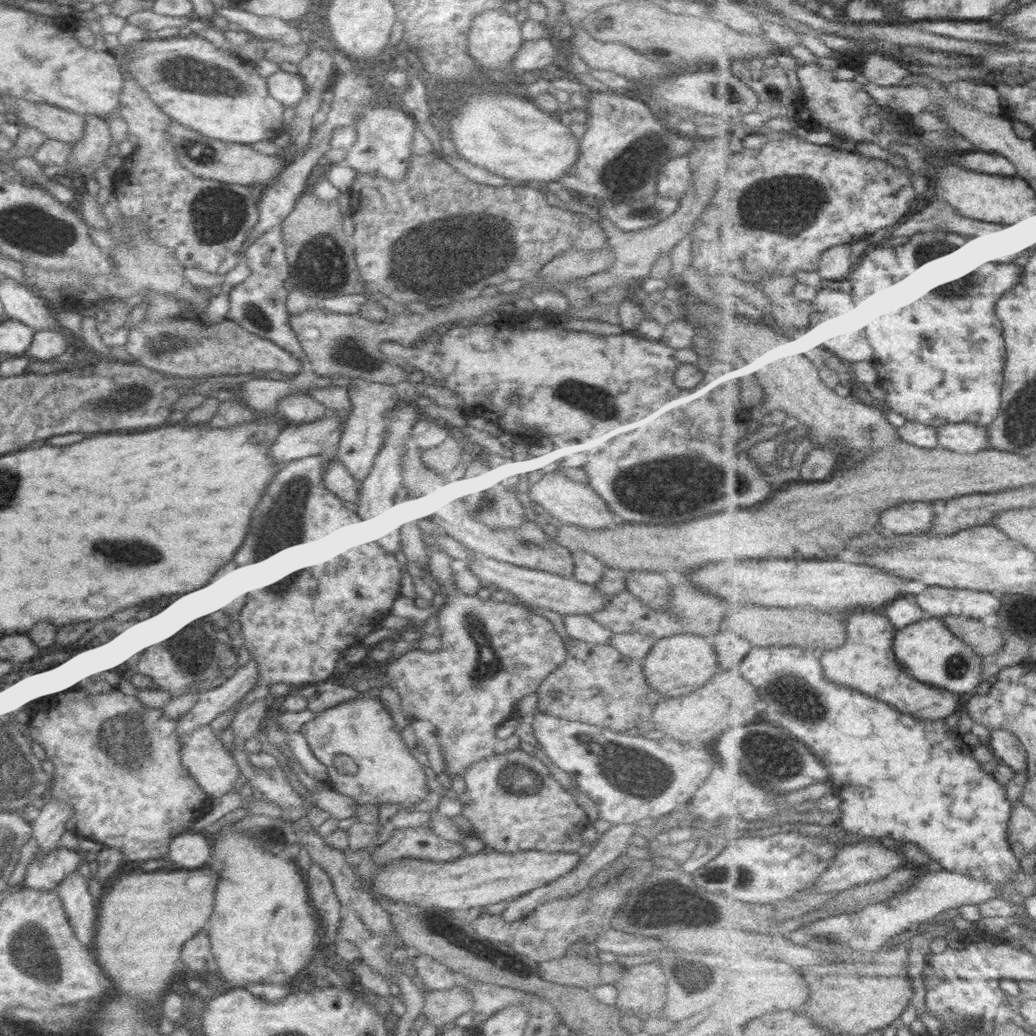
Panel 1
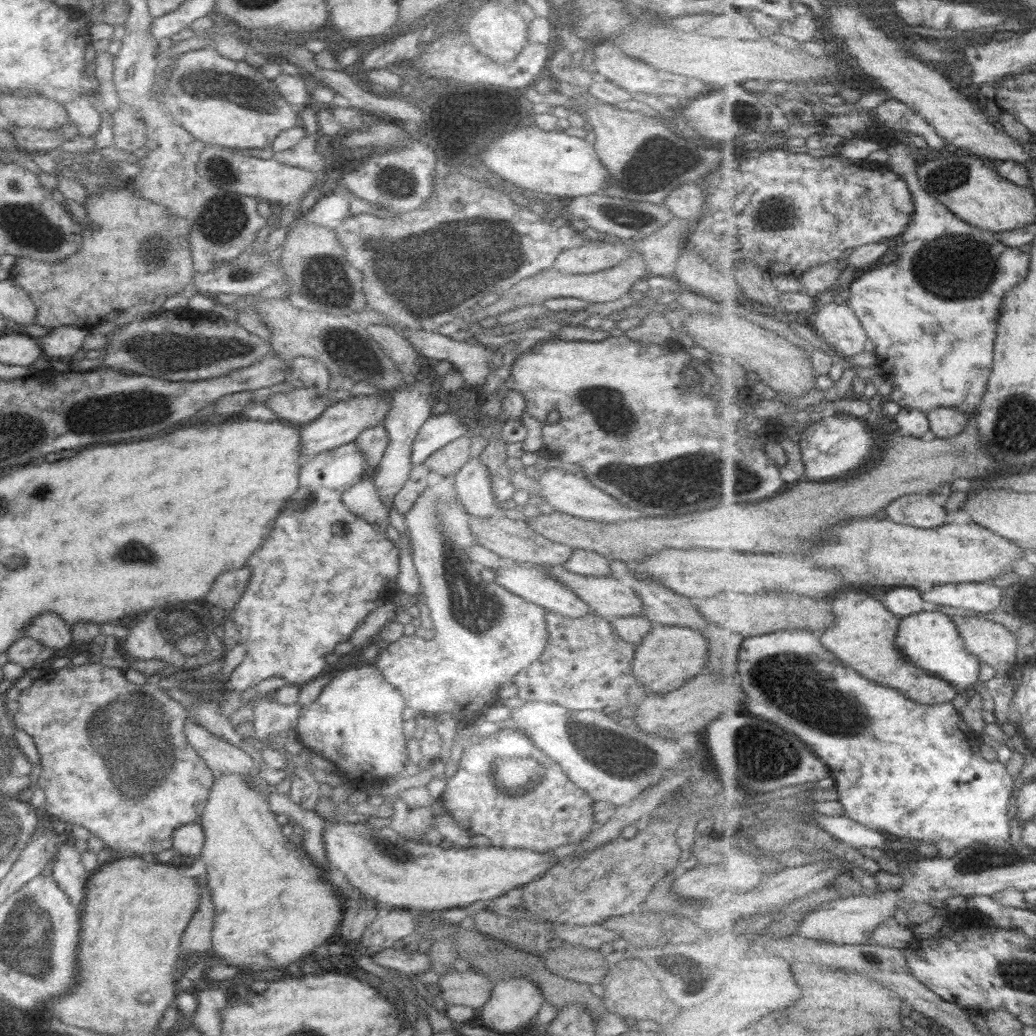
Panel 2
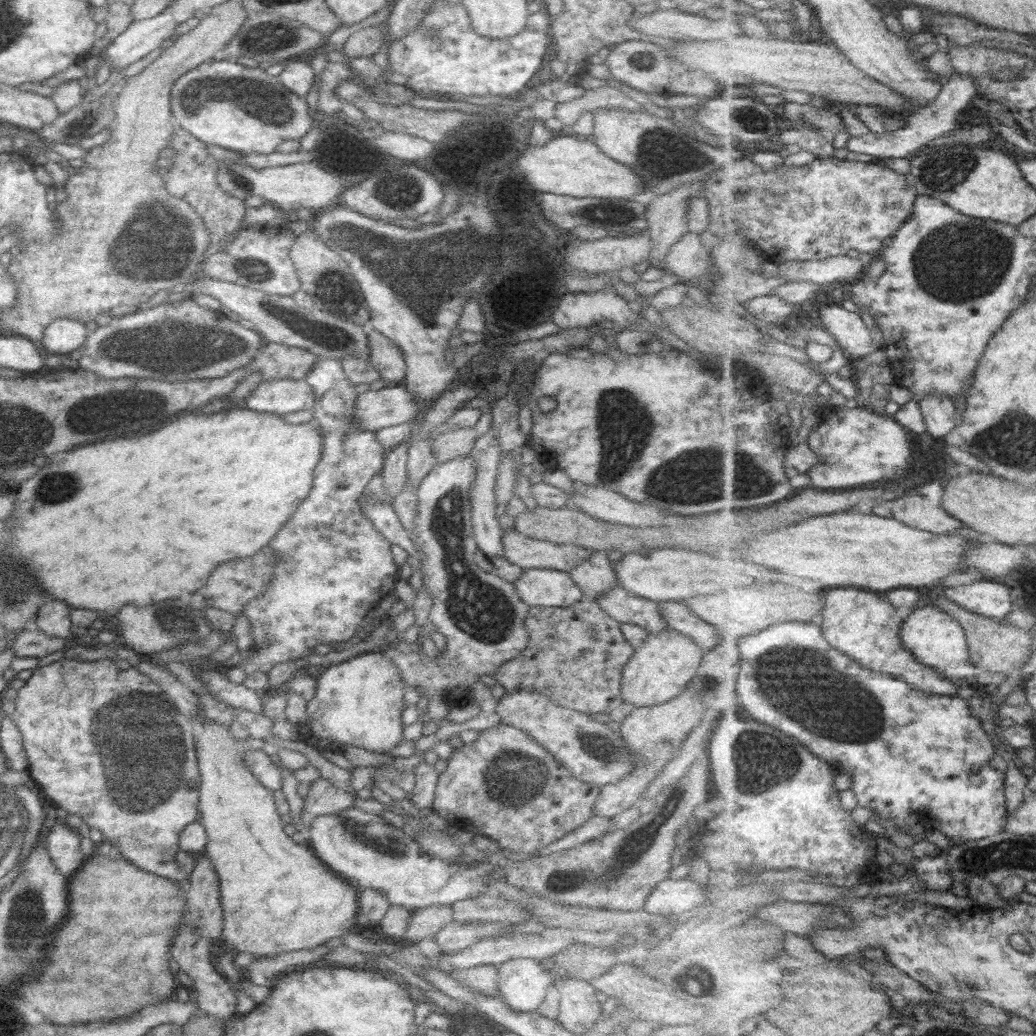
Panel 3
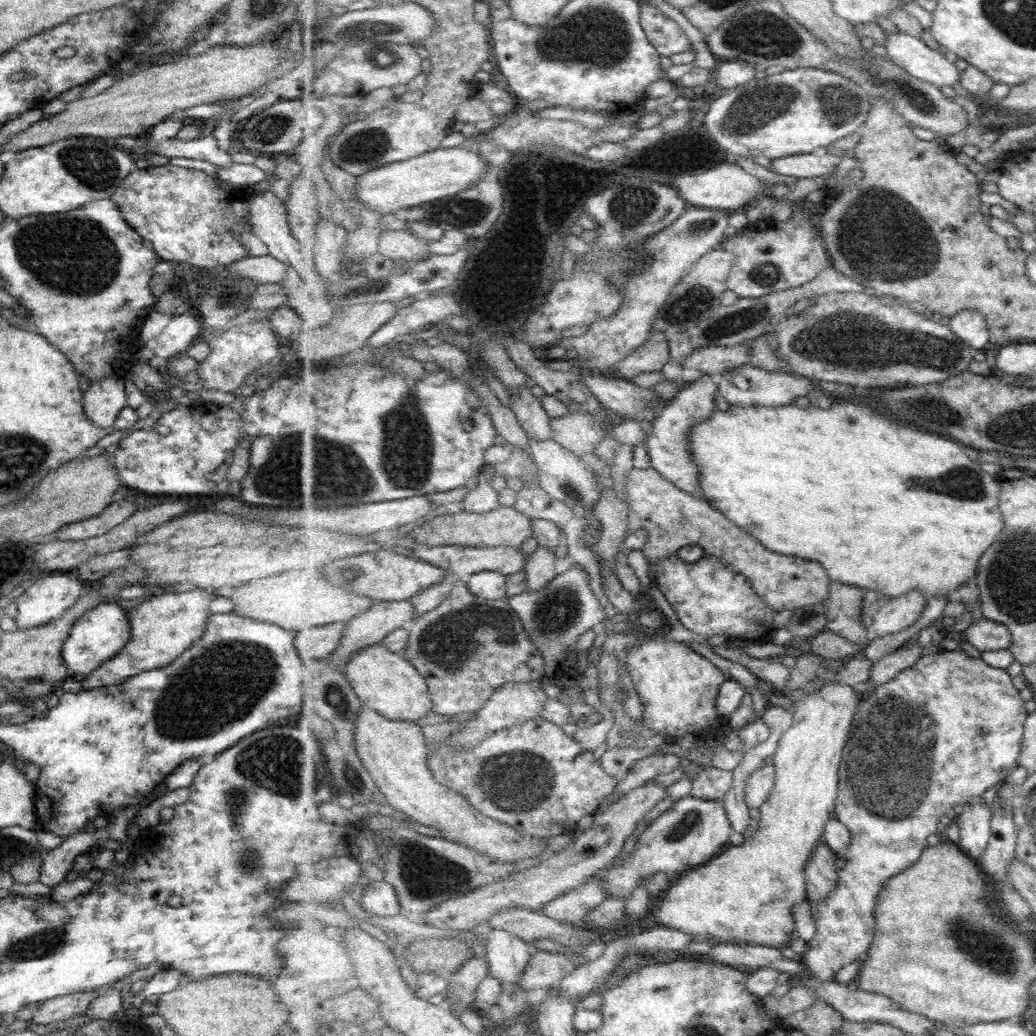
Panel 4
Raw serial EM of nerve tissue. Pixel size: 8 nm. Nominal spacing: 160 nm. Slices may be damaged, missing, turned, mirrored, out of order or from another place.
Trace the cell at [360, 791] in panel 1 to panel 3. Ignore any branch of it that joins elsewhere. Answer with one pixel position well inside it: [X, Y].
[359, 702]

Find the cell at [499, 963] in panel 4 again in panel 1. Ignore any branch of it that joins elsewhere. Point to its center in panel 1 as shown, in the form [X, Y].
[504, 1031]

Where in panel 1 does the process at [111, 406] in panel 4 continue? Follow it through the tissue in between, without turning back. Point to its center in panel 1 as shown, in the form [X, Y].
[969, 438]

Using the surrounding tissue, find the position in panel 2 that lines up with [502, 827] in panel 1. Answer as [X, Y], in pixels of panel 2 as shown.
[498, 818]

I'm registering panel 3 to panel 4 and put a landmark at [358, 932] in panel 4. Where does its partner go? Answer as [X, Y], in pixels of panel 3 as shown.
[677, 932]

